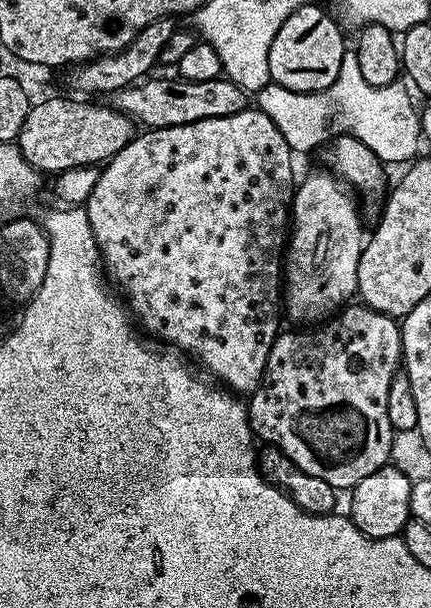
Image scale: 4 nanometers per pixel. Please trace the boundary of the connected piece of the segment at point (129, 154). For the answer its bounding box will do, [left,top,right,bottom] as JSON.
[84,107,296,395]

